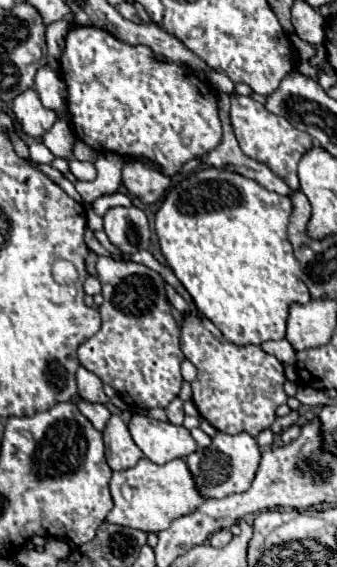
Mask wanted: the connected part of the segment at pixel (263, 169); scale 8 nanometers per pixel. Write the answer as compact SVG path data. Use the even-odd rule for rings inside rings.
M226 119L226 133L224 133L224 139L222 143L208 151L204 157L202 157L202 163L206 165L212 165L212 167L224 167L228 171L234 171L234 173L240 173L248 179L254 179L258 181L262 187L266 187L268 191L274 191L278 195L294 195L294 191L278 177L270 171L270 167L266 167L264 163L258 163L250 157L246 157L240 147L238 147L238 141L232 133L232 127L230 127L230 121Z

